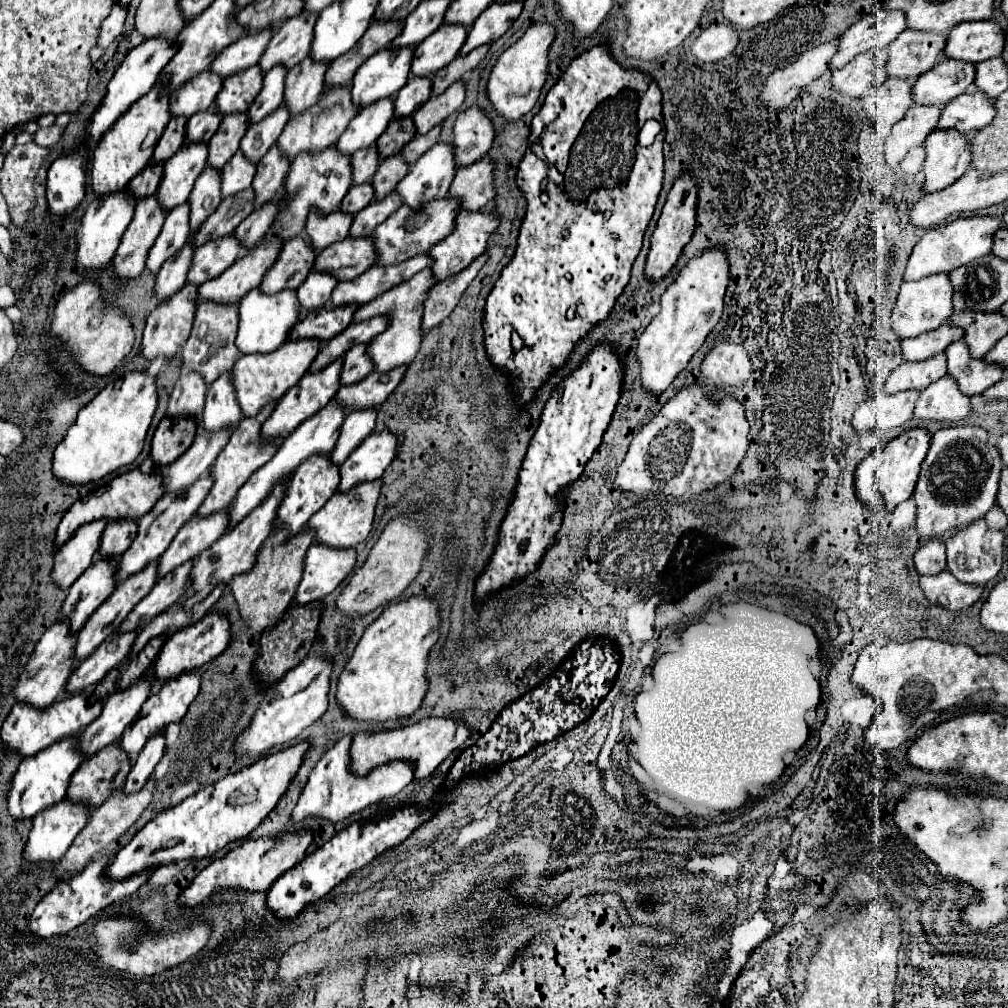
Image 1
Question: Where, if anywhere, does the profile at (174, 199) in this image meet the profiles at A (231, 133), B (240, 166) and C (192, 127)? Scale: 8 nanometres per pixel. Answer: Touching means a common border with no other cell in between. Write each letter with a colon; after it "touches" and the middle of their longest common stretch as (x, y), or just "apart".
A: touches (206, 155)
B: apart
C: touches (195, 142)

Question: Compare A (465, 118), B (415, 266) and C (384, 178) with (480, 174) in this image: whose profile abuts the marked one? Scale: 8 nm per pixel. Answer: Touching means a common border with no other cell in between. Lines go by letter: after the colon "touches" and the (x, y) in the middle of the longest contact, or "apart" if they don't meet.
A: touches (473, 162)
B: apart
C: apart

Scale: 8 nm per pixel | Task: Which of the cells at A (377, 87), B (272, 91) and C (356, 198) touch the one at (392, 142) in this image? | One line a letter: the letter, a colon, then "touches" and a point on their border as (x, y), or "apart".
A: apart
B: apart
C: apart

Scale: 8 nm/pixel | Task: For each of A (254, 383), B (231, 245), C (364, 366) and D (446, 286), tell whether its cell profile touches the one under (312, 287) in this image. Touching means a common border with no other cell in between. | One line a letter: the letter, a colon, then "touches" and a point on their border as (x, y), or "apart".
A: apart
B: apart
C: apart
D: apart

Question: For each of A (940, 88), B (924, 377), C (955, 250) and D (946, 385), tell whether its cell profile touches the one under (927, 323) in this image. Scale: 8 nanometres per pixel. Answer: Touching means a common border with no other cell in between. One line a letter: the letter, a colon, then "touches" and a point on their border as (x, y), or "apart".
A: apart
B: apart
C: touches (925, 277)
D: apart

